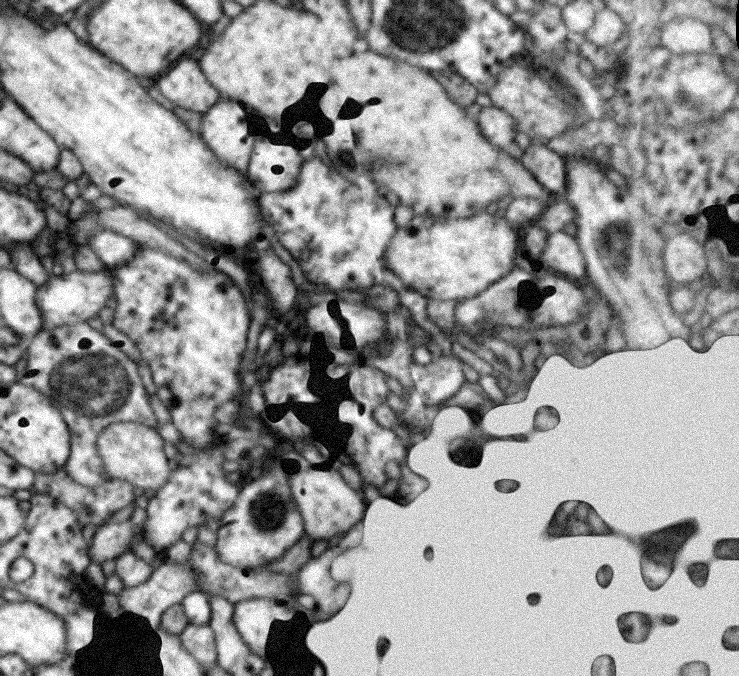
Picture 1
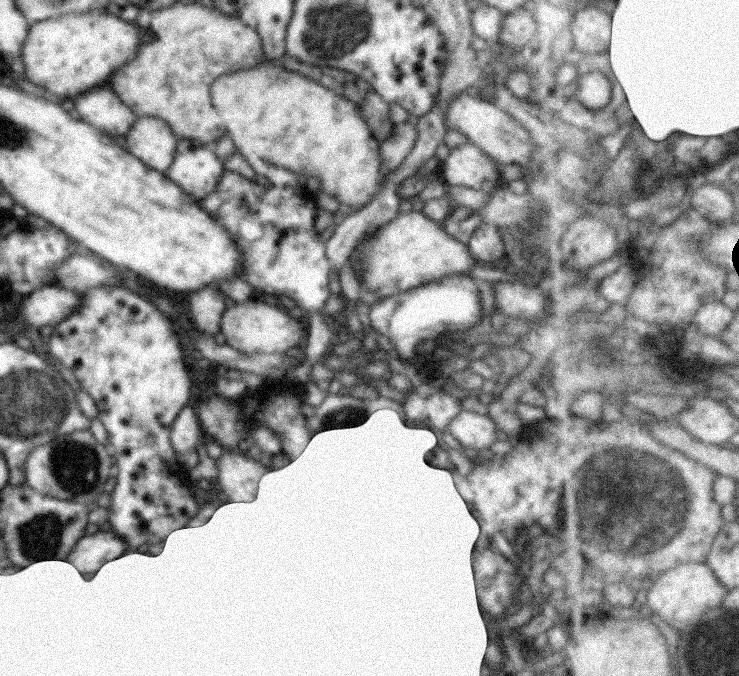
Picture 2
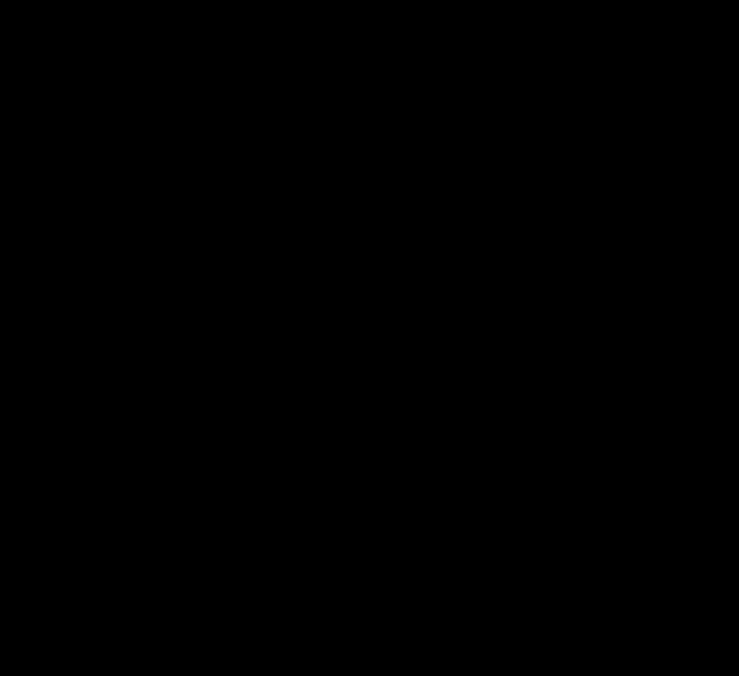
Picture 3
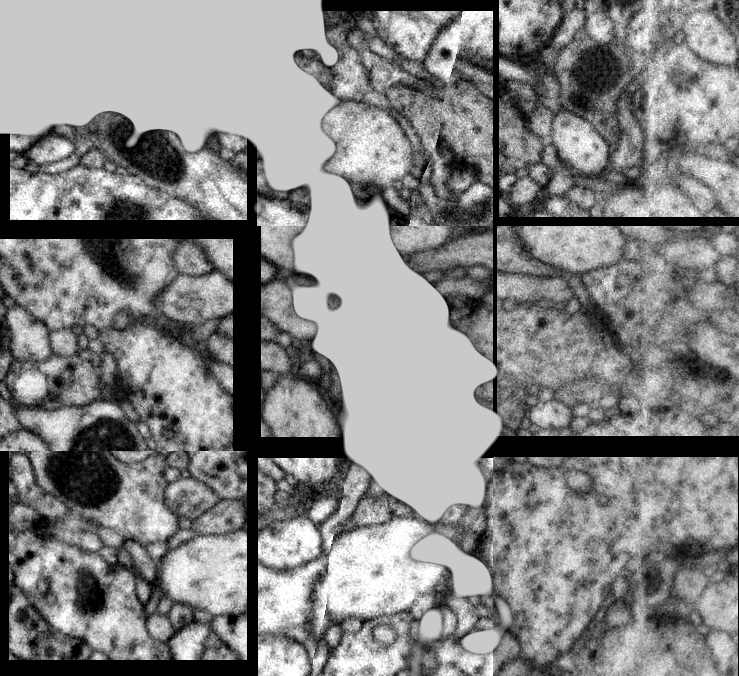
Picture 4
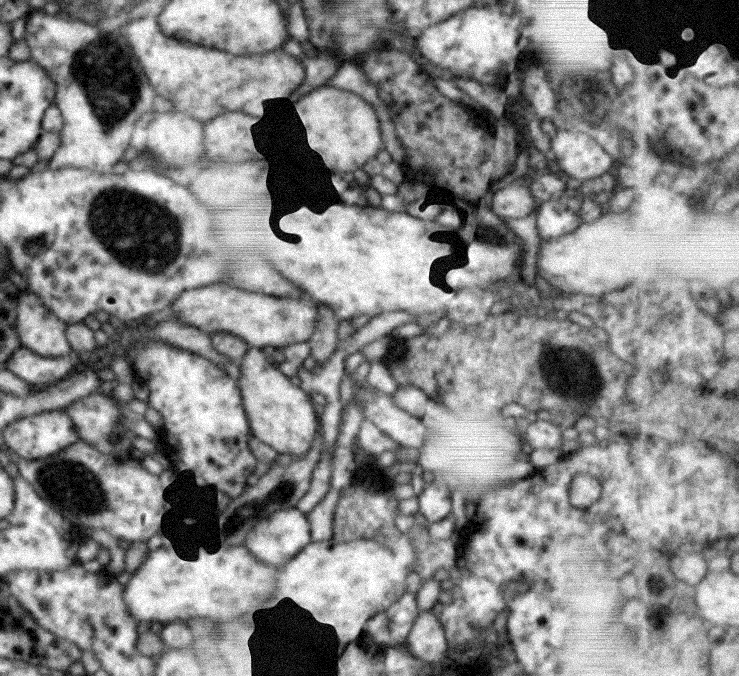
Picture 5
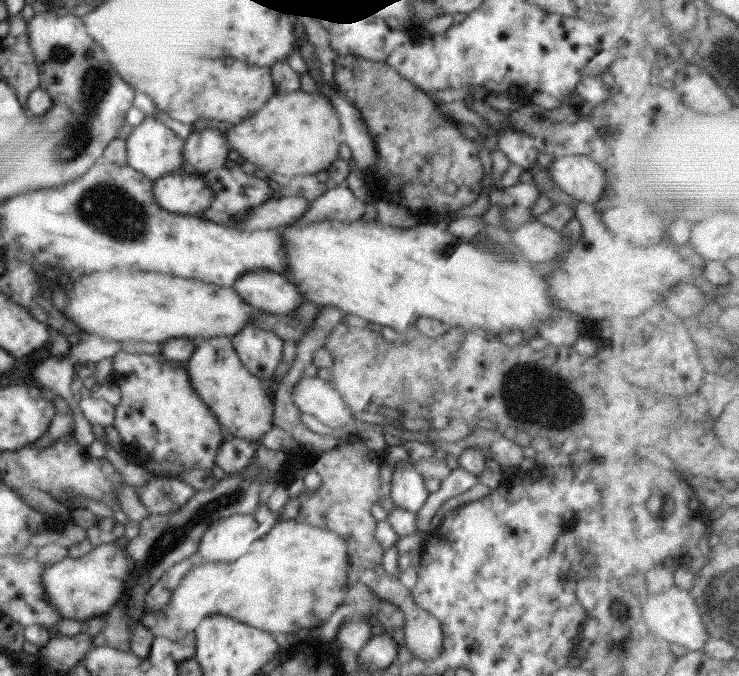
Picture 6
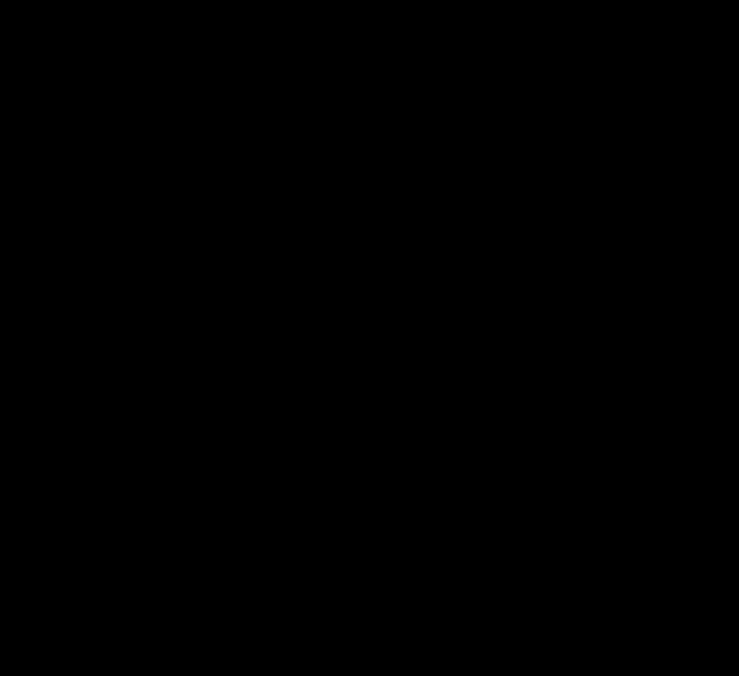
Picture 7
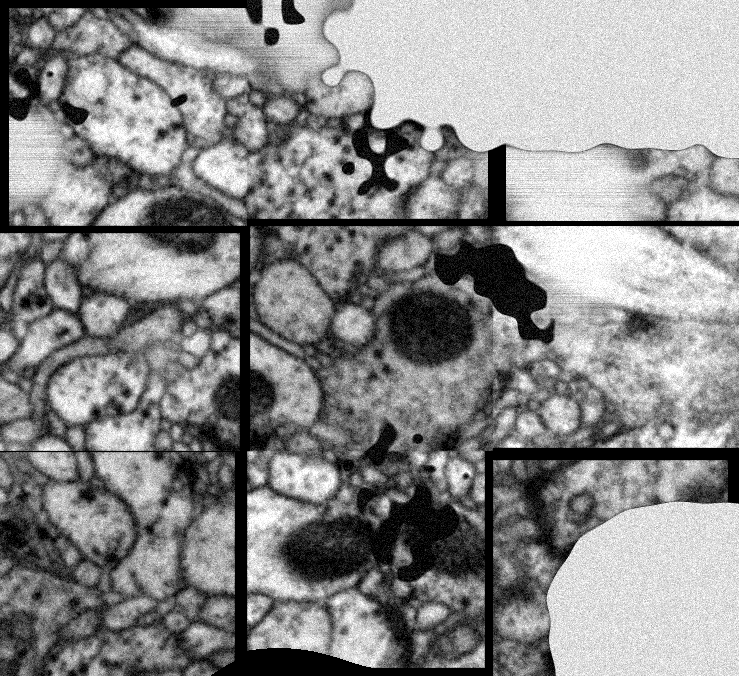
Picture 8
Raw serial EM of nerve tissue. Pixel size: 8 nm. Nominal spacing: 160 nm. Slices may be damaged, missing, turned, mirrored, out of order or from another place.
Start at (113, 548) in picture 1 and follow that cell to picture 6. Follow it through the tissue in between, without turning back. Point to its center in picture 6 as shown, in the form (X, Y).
(162, 496)

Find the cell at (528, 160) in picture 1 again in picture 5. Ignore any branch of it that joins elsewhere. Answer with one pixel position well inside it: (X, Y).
(578, 155)

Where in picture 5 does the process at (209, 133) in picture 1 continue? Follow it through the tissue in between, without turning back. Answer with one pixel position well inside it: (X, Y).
(235, 137)

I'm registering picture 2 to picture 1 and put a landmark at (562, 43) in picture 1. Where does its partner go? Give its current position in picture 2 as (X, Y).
(467, 41)

